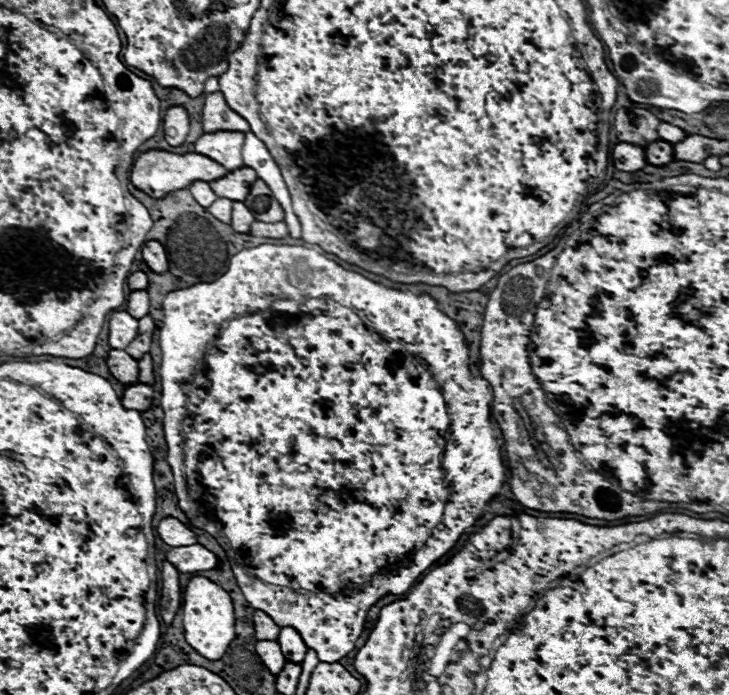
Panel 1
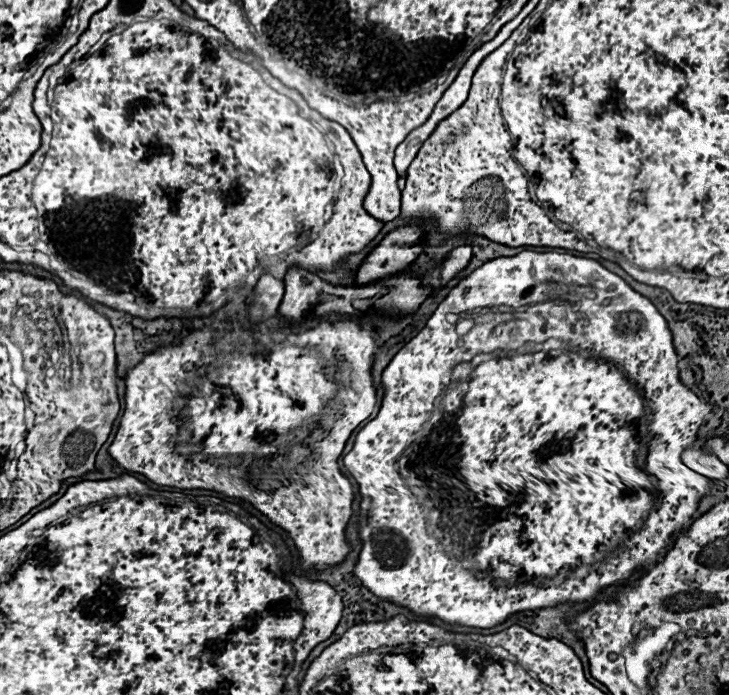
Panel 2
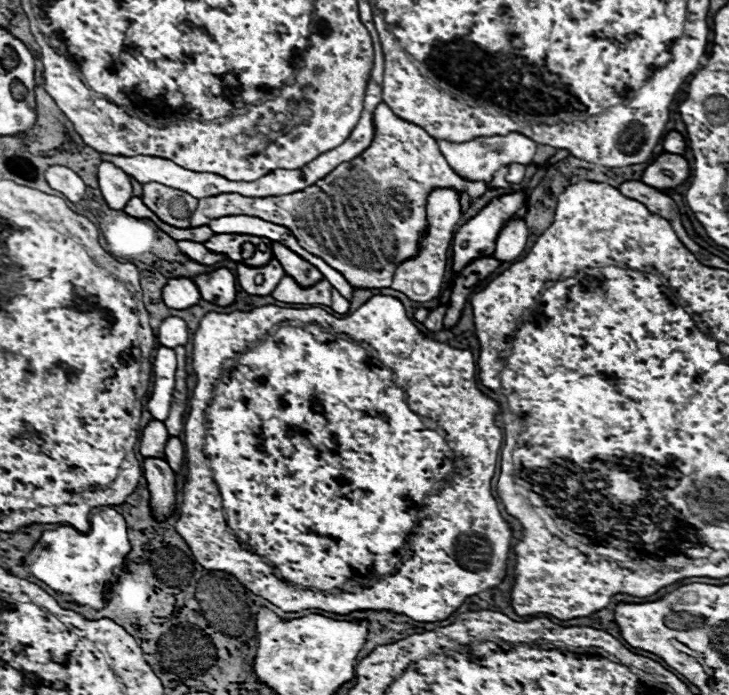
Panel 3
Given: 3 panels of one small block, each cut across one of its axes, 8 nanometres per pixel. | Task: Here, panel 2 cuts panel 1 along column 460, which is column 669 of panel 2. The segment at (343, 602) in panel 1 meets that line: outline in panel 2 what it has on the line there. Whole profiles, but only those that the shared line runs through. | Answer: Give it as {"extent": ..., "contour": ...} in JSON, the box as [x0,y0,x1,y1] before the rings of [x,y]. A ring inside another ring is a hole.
{"extent":[344,252,712,628],"contour":[[[520,252],[520,254],[516,254],[516,256],[494,258],[494,260],[484,262],[480,268],[476,268],[474,272],[470,272],[464,280],[460,280],[460,282],[450,290],[450,294],[446,296],[446,300],[444,300],[444,302],[436,308],[436,312],[428,318],[426,326],[424,326],[424,328],[392,358],[392,362],[386,366],[386,370],[384,370],[384,374],[382,374],[382,386],[384,386],[382,408],[380,408],[378,416],[376,416],[372,422],[368,422],[368,424],[358,432],[356,442],[354,442],[354,448],[344,456],[344,466],[348,468],[348,472],[350,472],[350,474],[356,478],[356,482],[360,484],[360,494],[362,494],[362,498],[368,498],[368,500],[370,500],[370,510],[368,510],[366,522],[362,522],[362,518],[360,518],[360,528],[358,528],[358,530],[360,530],[360,538],[362,538],[362,550],[360,550],[360,558],[358,558],[356,568],[354,568],[354,574],[364,582],[364,586],[366,586],[372,594],[376,594],[376,596],[380,596],[380,598],[384,598],[384,600],[390,600],[390,602],[394,602],[394,604],[406,606],[406,608],[408,608],[410,612],[414,612],[414,614],[436,616],[436,618],[440,618],[440,620],[444,620],[444,622],[448,622],[448,624],[462,624],[462,626],[476,626],[476,628],[492,628],[492,626],[504,622],[510,614],[522,612],[522,610],[546,608],[546,606],[554,606],[554,604],[564,602],[564,600],[566,600],[566,602],[592,600],[602,588],[612,586],[612,584],[616,584],[616,582],[620,582],[620,580],[628,580],[628,578],[634,574],[634,570],[638,570],[638,568],[642,568],[642,566],[646,566],[646,564],[652,564],[652,562],[660,556],[660,552],[664,550],[670,534],[676,532],[676,530],[680,530],[680,528],[684,526],[684,522],[688,522],[688,520],[692,518],[692,514],[694,514],[694,510],[696,510],[696,506],[698,506],[698,500],[700,500],[704,494],[708,494],[708,492],[710,492],[710,486],[712,486],[712,482],[710,482],[706,476],[696,474],[694,470],[686,468],[686,466],[682,464],[682,460],[680,460],[680,454],[684,452],[684,448],[688,448],[688,446],[696,440],[698,428],[700,428],[700,424],[704,422],[704,416],[706,416],[706,408],[704,408],[702,400],[700,400],[696,394],[692,394],[692,392],[680,382],[680,378],[678,378],[678,368],[676,368],[676,366],[678,366],[678,364],[676,364],[676,352],[674,352],[674,346],[672,346],[672,334],[670,334],[668,324],[666,324],[666,320],[662,318],[662,314],[654,308],[654,304],[652,304],[648,298],[644,298],[644,296],[640,296],[638,292],[634,292],[632,288],[628,288],[622,278],[618,278],[614,272],[606,270],[606,268],[604,268],[602,264],[598,264],[596,260],[578,258],[578,256],[570,256],[570,254],[556,254],[556,252],[544,252],[544,254],[540,254],[540,252]],[[562,296],[582,296],[582,300],[588,298],[588,302],[582,302],[582,310],[568,312],[568,316],[566,316],[566,307],[564,305],[554,305],[551,311],[552,314],[557,318],[564,318],[564,320],[556,320],[556,318],[554,318],[548,310],[544,310],[544,308],[528,308],[526,312],[520,312],[520,310],[516,310],[516,312],[494,312],[494,318],[492,318],[492,320],[478,320],[478,322],[470,328],[470,332],[464,334],[464,336],[458,336],[456,330],[454,330],[454,326],[446,322],[446,314],[450,314],[452,310],[476,310],[476,308],[494,308],[494,306],[520,308],[520,306],[526,306],[526,304],[538,304],[538,302],[556,300],[556,298],[562,298]],[[530,310],[538,310],[538,312],[530,312]],[[550,338],[562,340],[568,350],[554,350],[552,356],[526,354],[526,356],[516,356],[516,358],[506,358],[506,360],[488,360],[488,362],[482,362],[482,364],[476,368],[476,372],[472,372],[472,376],[470,376],[468,380],[460,380],[460,382],[458,382],[458,378],[452,378],[454,366],[458,366],[458,364],[462,364],[462,362],[470,362],[470,360],[472,360],[474,356],[478,356],[478,354],[496,356],[496,350],[514,352],[514,350],[522,348],[522,346],[528,344],[528,342],[530,342],[530,344],[542,344],[542,342],[546,342],[546,340],[550,340]],[[570,350],[574,350],[574,352],[570,352]],[[578,352],[586,352],[588,358],[584,358],[584,356],[578,354]],[[544,358],[546,358],[546,360],[544,360]],[[590,358],[592,358],[592,360],[590,360]],[[594,360],[602,360],[602,362],[594,362]],[[604,362],[606,362],[606,364],[604,364]],[[614,366],[620,368],[620,370],[624,370],[626,374],[622,374],[622,372],[616,370]],[[456,382],[458,382],[458,384],[456,384]],[[454,384],[456,384],[456,386],[454,386]],[[448,386],[454,386],[454,388],[444,396],[444,390],[448,390]],[[442,396],[444,396],[444,398],[442,398]],[[436,398],[442,398],[440,404],[438,404]],[[436,406],[438,406],[438,410],[436,410]],[[434,410],[436,410],[436,412],[434,412]],[[432,412],[434,412],[434,414],[432,414]],[[430,416],[432,416],[432,418],[430,418]],[[656,416],[658,416],[658,419],[656,419]],[[572,426],[580,426],[580,428],[572,430]],[[650,512],[652,512],[652,514],[650,514]],[[592,564],[602,564],[602,566],[592,566]],[[526,582],[530,582],[532,586],[526,584]],[[506,584],[508,584],[508,586],[506,586]]]}

